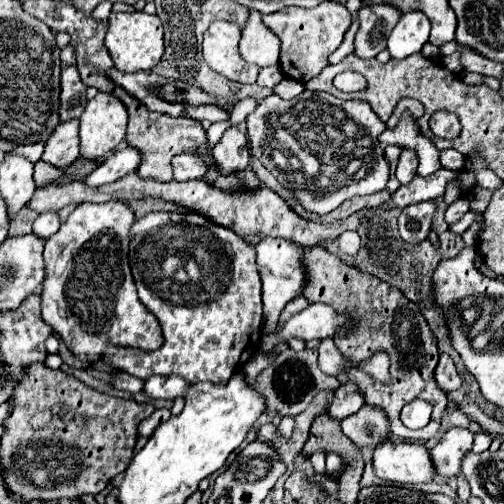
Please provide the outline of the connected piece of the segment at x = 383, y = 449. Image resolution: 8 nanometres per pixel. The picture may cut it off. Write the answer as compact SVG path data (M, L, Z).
M394 439L382 441L372 455L374 473L392 483L426 483L436 479L428 449L418 443L396 443Z

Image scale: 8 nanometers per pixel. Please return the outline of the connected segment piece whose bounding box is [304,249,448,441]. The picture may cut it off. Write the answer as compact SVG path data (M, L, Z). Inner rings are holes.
M304 249L304 265L308 269L308 285L304 287L304 297L310 303L326 303L334 309L340 309L342 313L350 313L348 317L358 321L356 333L352 333L352 337L334 339L336 347L350 359L348 381L354 381L360 387L370 407L378 407L386 413L392 435L414 441L432 439L438 433L448 399L446 393L438 389L434 381L434 367L438 365L438 347L436 337L430 331L420 309L396 287L384 285L384 281L378 281L378 277L372 277L346 265L326 249ZM378 349L388 353L390 357L390 383L380 383L358 367L362 361L368 361ZM414 399L424 399L434 407L430 423L420 431L406 429L400 421L402 407Z

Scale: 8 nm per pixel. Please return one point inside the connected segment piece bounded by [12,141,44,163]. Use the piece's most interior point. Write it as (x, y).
(33, 152)

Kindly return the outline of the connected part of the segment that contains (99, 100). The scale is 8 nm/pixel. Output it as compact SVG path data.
M98 93L88 101L80 115L80 157L104 161L106 155L124 139L128 111L116 97Z

